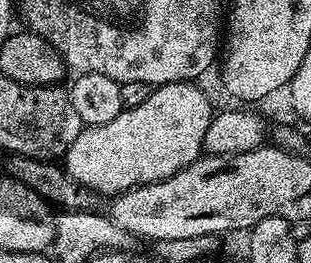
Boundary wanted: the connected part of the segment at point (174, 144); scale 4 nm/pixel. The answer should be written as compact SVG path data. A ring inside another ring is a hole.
M187 81L156 86L149 98L139 103L139 107L123 108L118 117L111 119L111 123L82 128L63 158L65 174L90 194L102 193L105 199L112 199L118 193L138 189L140 185L159 183L193 165L202 156L205 148L203 135L207 135L207 127L215 112L215 106L199 86Z

